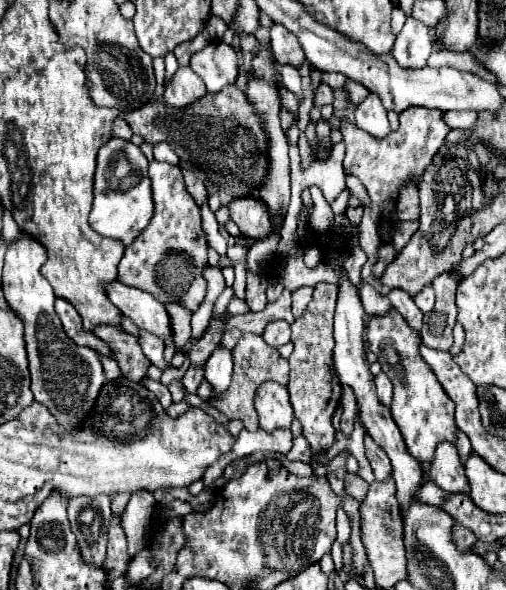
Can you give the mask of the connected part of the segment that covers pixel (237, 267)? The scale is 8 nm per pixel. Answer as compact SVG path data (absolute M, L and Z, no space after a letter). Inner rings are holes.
M234 264L234 272L236 272L236 278L234 278L234 284L232 284L232 290L234 290L234 296L236 298L246 298L244 296L244 286L246 286L246 270L244 270L244 264Z

